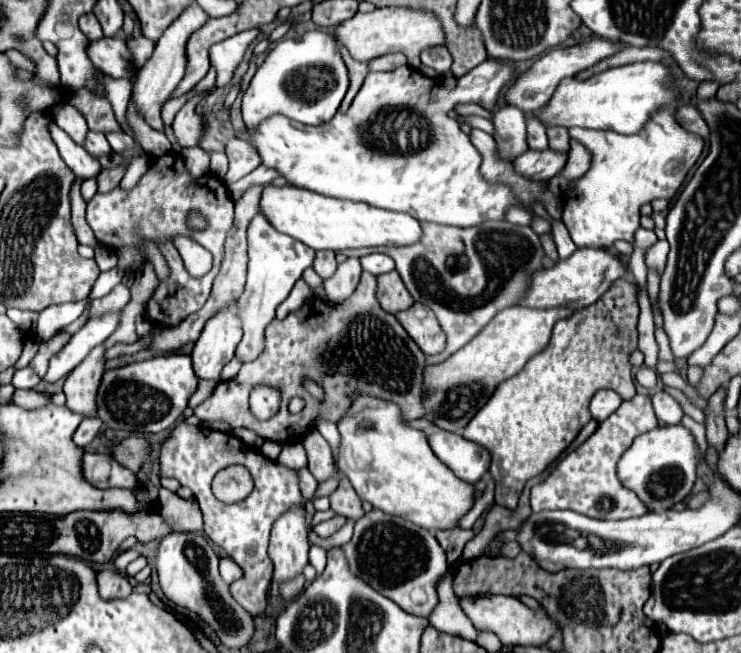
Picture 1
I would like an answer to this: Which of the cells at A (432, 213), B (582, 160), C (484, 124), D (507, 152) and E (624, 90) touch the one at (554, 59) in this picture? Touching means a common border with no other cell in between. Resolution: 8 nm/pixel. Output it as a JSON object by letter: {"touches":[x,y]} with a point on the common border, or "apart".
{"A":{"touches":[510,81]},"B":"apart","C":"apart","D":{"touches":[518,108]},"E":{"touches":[552,93]}}

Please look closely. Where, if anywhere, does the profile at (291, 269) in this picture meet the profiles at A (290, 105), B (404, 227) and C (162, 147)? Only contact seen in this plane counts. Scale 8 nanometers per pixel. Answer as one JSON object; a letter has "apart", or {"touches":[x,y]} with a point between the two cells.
{"A":"apart","B":{"touches":[285,233]},"C":"apart"}

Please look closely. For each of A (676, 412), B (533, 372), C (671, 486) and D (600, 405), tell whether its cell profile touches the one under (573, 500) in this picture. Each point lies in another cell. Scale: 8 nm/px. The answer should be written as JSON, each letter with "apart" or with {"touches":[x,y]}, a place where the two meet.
{"A":{"touches":[652,406]},"B":{"touches":[631,398]},"C":{"touches":[620,479]},"D":{"touches":[612,413]}}

